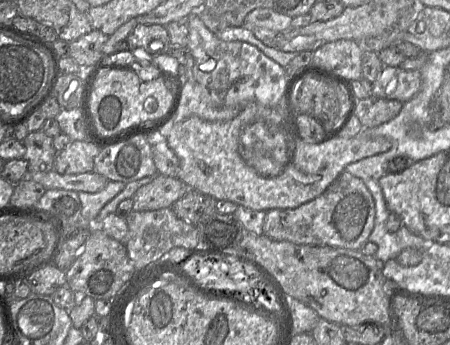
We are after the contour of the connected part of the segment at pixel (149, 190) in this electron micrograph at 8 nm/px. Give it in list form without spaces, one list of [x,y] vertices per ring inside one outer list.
[[[156,174],[153,180],[140,187],[133,195],[134,211],[150,211],[171,206],[181,198],[188,187],[178,177]]]

